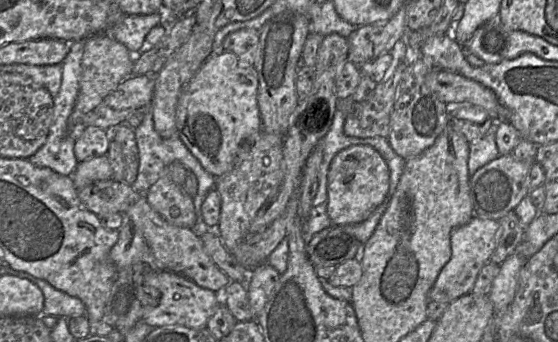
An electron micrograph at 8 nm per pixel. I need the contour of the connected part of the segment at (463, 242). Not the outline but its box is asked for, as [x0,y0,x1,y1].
[428,216,498,303]

